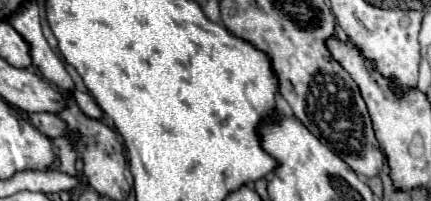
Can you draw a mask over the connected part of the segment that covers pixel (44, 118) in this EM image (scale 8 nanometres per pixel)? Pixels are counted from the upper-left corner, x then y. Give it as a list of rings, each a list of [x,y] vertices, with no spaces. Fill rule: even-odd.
[[[28,113],[28,121],[46,137],[54,139],[54,137],[64,137],[66,135],[66,127],[64,121],[60,121],[56,115],[52,113]]]

